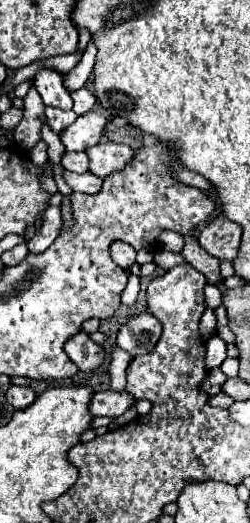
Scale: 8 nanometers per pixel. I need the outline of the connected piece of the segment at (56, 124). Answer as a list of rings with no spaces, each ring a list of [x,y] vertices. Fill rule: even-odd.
[[[45,107],[45,115],[47,115],[47,121],[55,133],[61,133],[67,125],[71,125],[77,119],[77,113],[73,109],[65,111],[59,107]]]

